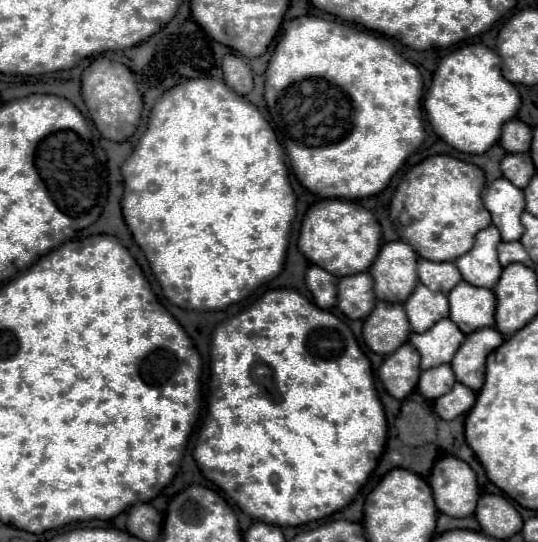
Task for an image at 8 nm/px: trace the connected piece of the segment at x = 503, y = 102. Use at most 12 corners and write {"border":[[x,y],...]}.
{"border":[[480,43],[438,63],[424,99],[436,135],[480,155],[520,93]]}

